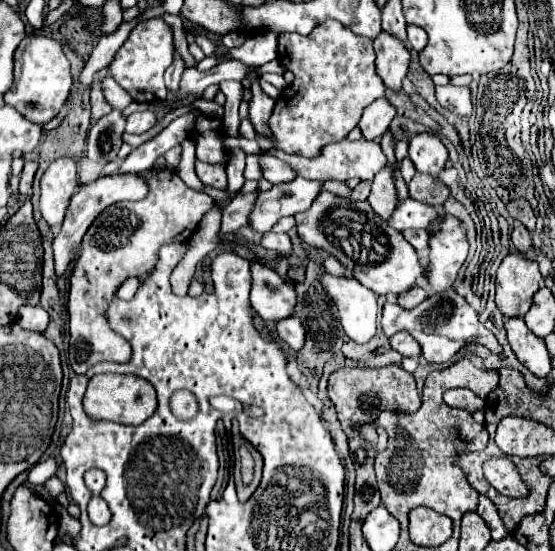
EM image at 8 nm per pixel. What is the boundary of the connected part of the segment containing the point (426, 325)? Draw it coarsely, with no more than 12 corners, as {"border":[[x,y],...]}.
{"border":[[453,289],[417,309],[383,305],[387,337],[413,333],[429,363],[469,341],[503,353],[477,311]]}

